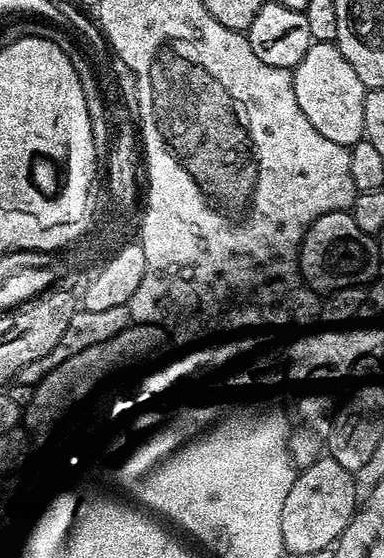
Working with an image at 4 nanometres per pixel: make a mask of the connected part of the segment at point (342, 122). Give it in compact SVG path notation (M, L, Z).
M312 42L305 57L301 57L299 64L293 68L291 80L293 93L297 93L297 103L301 105L301 113L309 117L309 123L323 137L329 137L329 141L337 141L337 145L346 148L363 138L365 93L368 88L364 87L361 77L353 73L353 65L345 61L334 42Z

